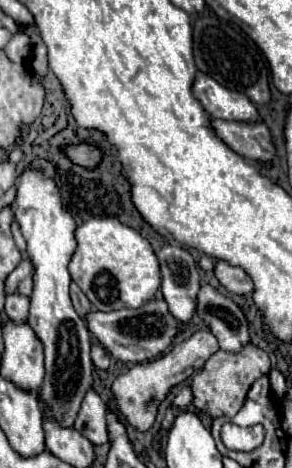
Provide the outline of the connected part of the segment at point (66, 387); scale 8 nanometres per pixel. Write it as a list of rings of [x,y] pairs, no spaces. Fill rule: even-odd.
[[[37,157],[23,171],[17,185],[17,223],[27,241],[27,253],[35,263],[33,295],[29,309],[29,325],[43,341],[45,347],[45,381],[39,391],[39,401],[49,407],[49,415],[57,417],[61,425],[73,427],[83,395],[93,385],[93,361],[91,361],[91,341],[83,319],[77,315],[69,285],[69,261],[75,253],[75,219],[63,207],[63,195],[57,183],[59,167],[47,157]]]

